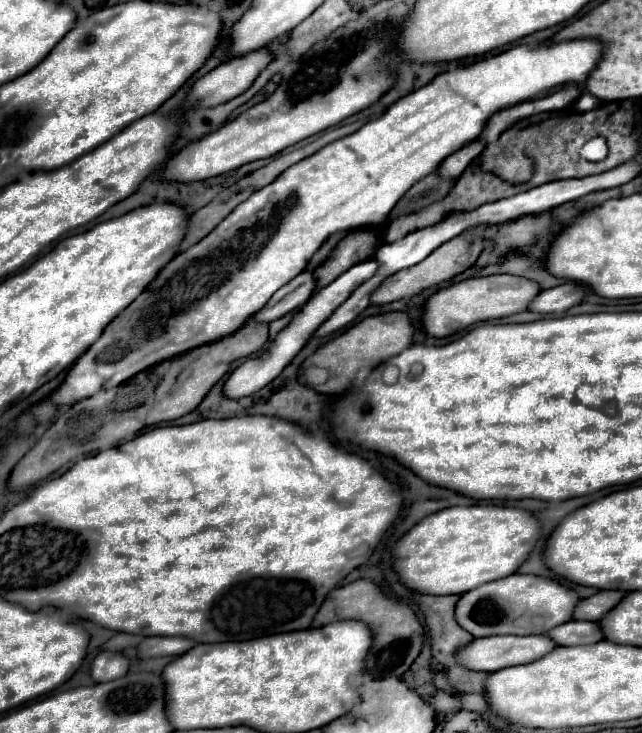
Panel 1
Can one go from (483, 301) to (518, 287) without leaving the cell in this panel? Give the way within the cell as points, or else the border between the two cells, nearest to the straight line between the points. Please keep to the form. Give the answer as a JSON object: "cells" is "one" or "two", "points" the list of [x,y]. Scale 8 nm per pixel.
{"cells":"one","points":[[502,298]]}

